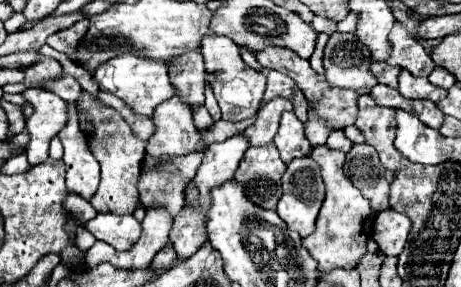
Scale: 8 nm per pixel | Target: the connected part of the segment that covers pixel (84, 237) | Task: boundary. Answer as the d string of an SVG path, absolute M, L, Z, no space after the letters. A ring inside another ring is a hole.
M78 227L76 230L76 243L80 250L86 252L94 245L97 240L94 236L85 228Z

